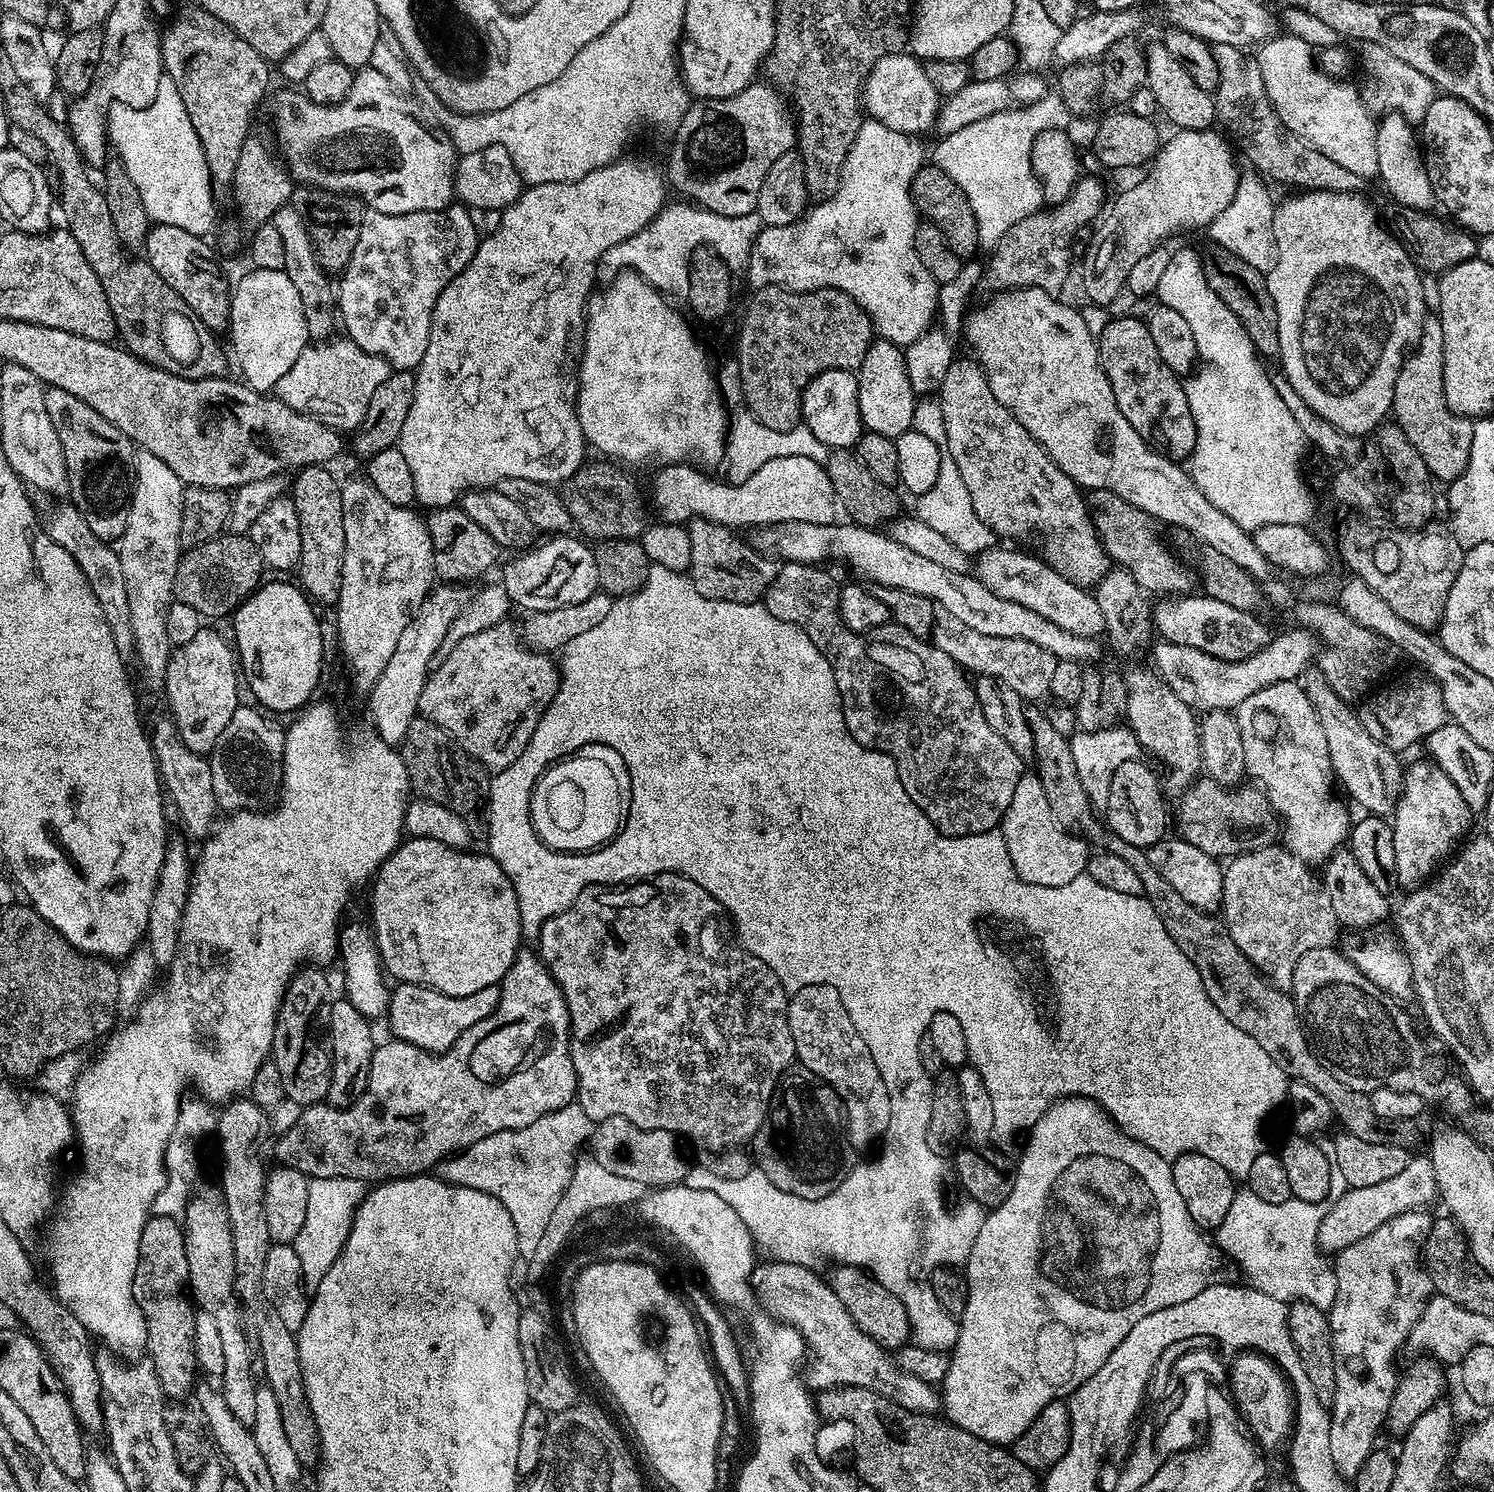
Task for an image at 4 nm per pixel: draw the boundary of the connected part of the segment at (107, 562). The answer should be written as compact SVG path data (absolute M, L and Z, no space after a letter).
M65 502L56 508L56 513L46 520L46 531L48 536L74 562L78 562L78 570L86 574L86 582L90 582L90 590L94 590L94 598L98 598L98 606L102 606L102 614L106 617L106 623L110 626L110 634L114 634L114 646L118 646L118 654L128 658L135 653L134 626L130 626L130 601L126 594L126 578L122 574L122 562L119 551L109 541L98 538L86 518L78 511L75 504Z

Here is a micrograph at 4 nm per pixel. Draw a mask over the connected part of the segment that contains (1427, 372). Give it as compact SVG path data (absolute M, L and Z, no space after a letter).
M1425 315L1420 336L1407 353L1406 360L1407 363L1401 368L1394 386L1391 415L1428 467L1429 474L1437 481L1454 481L1467 468L1475 426L1469 417L1456 416L1446 406L1444 343L1439 315Z

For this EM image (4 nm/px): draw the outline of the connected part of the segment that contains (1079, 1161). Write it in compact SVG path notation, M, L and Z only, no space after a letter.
M1065 1098L1056 1101L1055 1104L1049 1106L1046 1114L1042 1114L1042 1118L1038 1118L1038 1122L1027 1133L1028 1145L1024 1148L1024 1153L1020 1156L1019 1162L1015 1165L1015 1175L1013 1178L1013 1186L1010 1190L1009 1197L1006 1198L1001 1205L991 1209L985 1215L982 1222L982 1230L978 1234L977 1240L974 1242L974 1250L970 1250L970 1258L966 1265L966 1275L968 1278L968 1297L966 1298L966 1310L958 1317L960 1333L958 1334L958 1342L956 1347L952 1349L948 1358L948 1369L946 1370L946 1378L942 1385L942 1412L951 1423L957 1428L966 1430L970 1434L974 1434L978 1438L982 1438L991 1444L1001 1446L1011 1446L1014 1441L1022 1434L1022 1430L1026 1430L1026 1426L1030 1426L1030 1422L1034 1422L1034 1418L1038 1418L1038 1414L1046 1407L1050 1406L1050 1402L1055 1400L1064 1400L1071 1396L1074 1390L1078 1390L1078 1386L1082 1386L1082 1382L1086 1382L1086 1378L1090 1378L1094 1374L1098 1374L1098 1370L1106 1362L1106 1358L1110 1358L1110 1354L1118 1346L1118 1342L1122 1342L1122 1338L1126 1338L1126 1334L1130 1334L1130 1330L1134 1330L1134 1326L1138 1322L1142 1322L1142 1318L1146 1318L1146 1314L1154 1314L1157 1310L1166 1310L1170 1306L1178 1306L1178 1302L1190 1302L1190 1298L1194 1298L1194 1294L1202 1294L1202 1290L1206 1290L1213 1283L1212 1275L1215 1274L1216 1268L1212 1263L1216 1260L1216 1252L1218 1256L1218 1248L1211 1239L1208 1240L1203 1231L1196 1227L1196 1223L1190 1218L1190 1210L1186 1210L1186 1202L1182 1198L1182 1194L1178 1194L1178 1186L1174 1186L1174 1174L1169 1161L1163 1160L1161 1156L1154 1150L1150 1150L1142 1142L1138 1142L1134 1136L1129 1136L1127 1132L1122 1131L1112 1120L1112 1117L1096 1103L1095 1100L1085 1100L1083 1098Z

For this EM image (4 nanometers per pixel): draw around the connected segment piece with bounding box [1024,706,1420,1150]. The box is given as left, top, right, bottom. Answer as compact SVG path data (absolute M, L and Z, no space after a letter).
M1040 706L1025 707L1024 713L1034 738L1032 753L1037 768L1035 771L1042 782L1046 802L1050 802L1052 819L1059 822L1064 831L1122 858L1122 862L1127 862L1134 869L1134 874L1142 878L1143 895L1150 906L1154 906L1158 918L1162 918L1170 938L1174 938L1174 942L1178 942L1178 950L1182 950L1182 954L1186 954L1190 962L1194 962L1210 1002L1214 1002L1214 1006L1218 1006L1218 1010L1222 1010L1223 1016L1234 1022L1238 1030L1250 1034L1250 1038L1254 1038L1254 1042L1258 1042L1258 1046L1262 1046L1262 1050L1266 1050L1266 1054L1270 1054L1270 1058L1274 1058L1274 1062L1282 1066L1289 1078L1306 1082L1306 1086L1314 1086L1314 1090L1318 1090L1318 1094L1322 1094L1322 1098L1330 1102L1335 1119L1341 1124L1339 1127L1343 1131L1366 1142L1382 1142L1386 1146L1415 1149L1415 1144L1420 1140L1420 1132L1416 1129L1417 1121L1384 1121L1378 1118L1378 1114L1374 1114L1371 1095L1356 1092L1334 1078L1328 1065L1316 1055L1291 995L1285 989L1277 988L1253 968L1246 954L1238 950L1234 938L1230 938L1230 930L1223 919L1219 915L1190 906L1190 902L1186 902L1186 898L1182 898L1182 894L1178 894L1178 890L1174 890L1174 886L1170 886L1170 882L1166 882L1166 878L1162 878L1162 874L1158 874L1158 870L1150 866L1150 858L1145 849L1130 846L1130 842L1122 842L1122 838L1108 831L1101 817L1100 820L1096 817L1099 816L1097 809L1093 808L1092 799L1082 786L1082 778L1078 778L1078 766L1074 762L1069 737L1058 734L1058 730L1054 730L1050 723L1047 711L1043 707L1036 707Z

